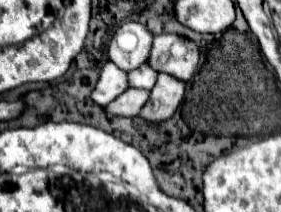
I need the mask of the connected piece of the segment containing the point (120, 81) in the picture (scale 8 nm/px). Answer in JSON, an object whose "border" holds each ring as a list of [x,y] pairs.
{"border":[[[106,62],[100,70],[100,78],[96,88],[92,90],[90,98],[98,106],[108,106],[114,98],[118,98],[122,92],[128,90],[128,78],[126,72],[120,70],[114,62]]]}

